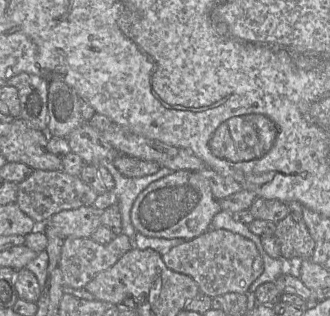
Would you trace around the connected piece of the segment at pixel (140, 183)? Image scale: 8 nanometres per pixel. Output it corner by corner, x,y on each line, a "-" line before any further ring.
106,160
101,161
101,166
104,166
114,179
113,195
115,204
120,209
122,218
122,233
132,241
134,247
134,237
136,230
131,221
131,209
138,195
151,183
163,178
172,173
167,168
160,168
156,173
140,178
129,178
122,175
113,163

